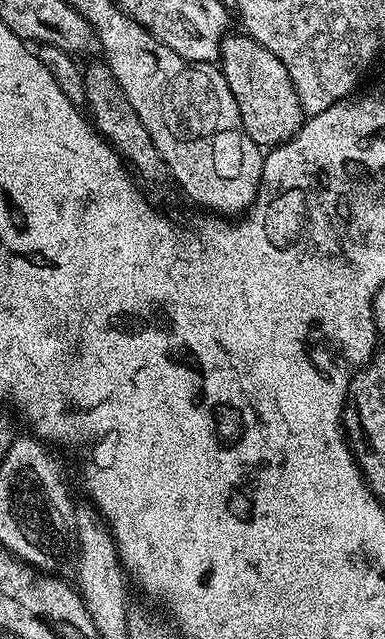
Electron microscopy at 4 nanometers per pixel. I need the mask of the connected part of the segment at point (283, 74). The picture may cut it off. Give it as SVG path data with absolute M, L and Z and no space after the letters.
M225 36L220 44L218 68L224 74L226 83L238 103L242 127L258 146L284 145L306 120L304 108L298 99L298 91L294 91L294 83L286 67L282 67L280 60L270 50L262 47L253 37L232 36Z

